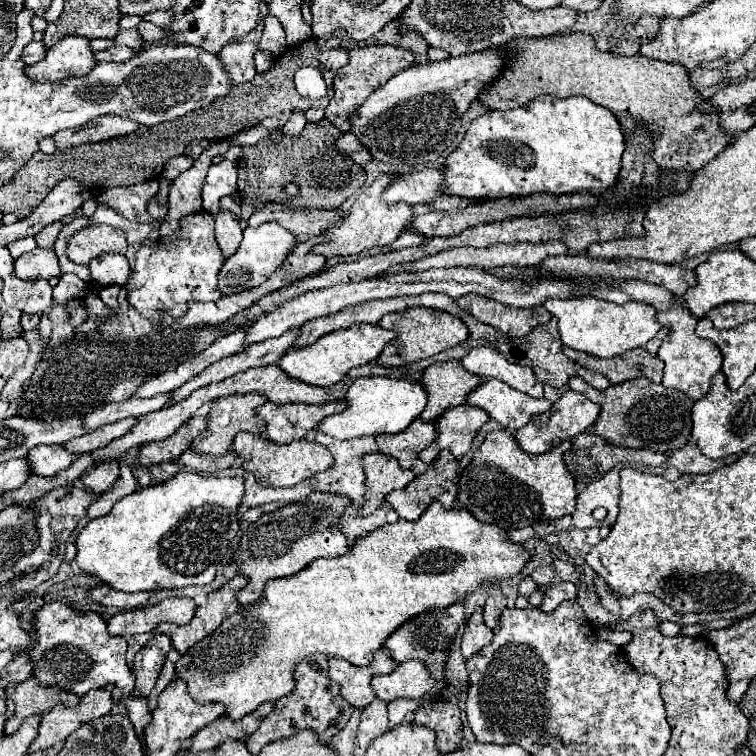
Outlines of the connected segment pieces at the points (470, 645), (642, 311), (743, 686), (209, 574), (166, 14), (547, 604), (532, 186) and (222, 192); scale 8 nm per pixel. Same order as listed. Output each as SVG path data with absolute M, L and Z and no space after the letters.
M478 608L468 618L468 624L466 624L466 630L464 630L464 636L462 636L462 646L460 646L462 656L464 658L470 658L476 652L480 652L484 646L490 644L492 636L494 636L492 630L482 620L482 608Z
M550 298L544 302L544 308L558 318L560 340L566 346L598 358L612 358L624 354L626 350L644 346L662 328L660 322L656 320L656 310L644 302L626 302L618 306L594 298L566 298L566 300Z
M740 680L737 683L730 684L727 690L727 697L731 702L740 703L742 696L744 696L746 690L748 689L751 681L750 680Z
M180 472L162 484L140 488L120 498L110 514L88 522L76 540L76 562L84 572L102 578L108 586L122 592L152 592L210 584L216 578L216 566L224 564L230 544L240 530L238 506L242 496L244 478L214 478Z
M154 10L154 12L146 14L144 20L146 20L146 22L152 22L152 24L156 24L156 26L166 26L166 24L170 24L172 21L172 15L170 10Z
M572 582L552 584L544 594L544 602L542 602L540 610L542 612L554 612L554 608L558 608L566 600L576 600L576 586Z
M540 96L524 108L476 118L458 150L446 160L446 196L514 198L546 192L554 196L612 190L618 184L624 134L608 108L588 98Z
M222 160L218 164L212 164L202 186L204 210L210 214L216 214L220 210L218 200L234 192L236 192L236 162Z

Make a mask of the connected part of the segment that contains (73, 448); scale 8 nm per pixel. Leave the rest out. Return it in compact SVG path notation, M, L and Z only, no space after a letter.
M126 418L126 420L114 422L114 424L110 424L110 426L102 426L102 428L98 428L98 430L86 432L86 434L80 436L80 438L68 440L64 446L66 446L66 450L72 452L72 454L86 454L86 452L92 452L92 450L98 450L98 448L108 446L114 438L124 436L134 424L136 424L136 418Z

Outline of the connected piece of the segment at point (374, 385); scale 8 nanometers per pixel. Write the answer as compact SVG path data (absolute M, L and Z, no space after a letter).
M366 376L366 378L356 378L352 382L352 386L346 392L346 402L348 402L348 408L344 412L328 416L318 424L320 432L338 440L350 440L350 438L366 436L366 434L372 434L372 436L398 434L422 414L428 402L428 396L420 380Z

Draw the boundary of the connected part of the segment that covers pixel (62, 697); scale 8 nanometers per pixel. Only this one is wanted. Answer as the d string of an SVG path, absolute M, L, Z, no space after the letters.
M30 676L28 680L20 682L20 684L10 684L6 688L6 696L14 702L16 710L14 714L6 720L6 734L14 734L22 720L32 716L32 714L46 714L50 712L50 708L54 708L56 704L64 702L64 704L78 704L80 696L74 696L72 692L62 692L60 688L54 686L44 686L38 684L38 680L32 680L34 676Z

